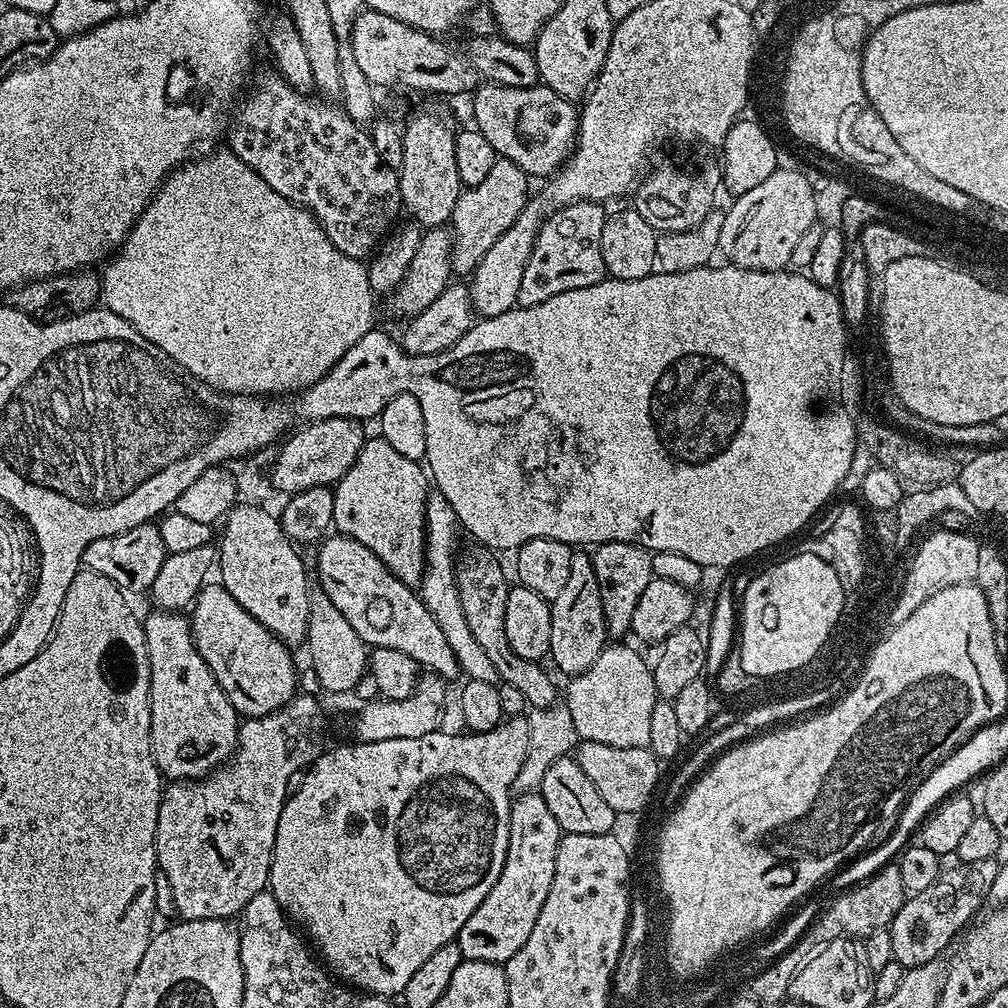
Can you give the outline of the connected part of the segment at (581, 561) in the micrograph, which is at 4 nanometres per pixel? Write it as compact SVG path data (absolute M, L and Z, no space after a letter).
M573 551L570 558L570 578L565 588L558 593L558 598L554 598L550 603L552 617L548 656L556 663L558 671L565 672L565 677L571 678L593 666L610 640L608 627L602 614L600 583L594 574L592 557L587 551Z

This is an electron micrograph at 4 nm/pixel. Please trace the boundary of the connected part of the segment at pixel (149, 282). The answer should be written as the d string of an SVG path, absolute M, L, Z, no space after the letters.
M213 150L201 155L195 162L173 168L172 173L165 178L163 186L136 219L136 227L130 230L115 253L115 259L111 261L112 268L102 272L102 304L130 322L138 334L142 334L142 338L152 340L154 346L170 354L178 366L184 367L211 388L245 396L272 396L279 393L276 392L279 388L291 388L296 394L321 380L344 357L345 348L354 346L354 342L369 332L374 296L368 287L368 269L362 266L357 257L345 257L342 250L338 250L338 246L334 246L334 242L330 242L330 238L320 231L320 224L313 220L312 213L265 187L263 181L257 180L254 170L242 162L242 158L238 158L231 150L223 151Z

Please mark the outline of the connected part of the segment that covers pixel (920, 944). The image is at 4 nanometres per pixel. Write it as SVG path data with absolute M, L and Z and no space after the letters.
M995 859L965 864L956 862L953 865L953 868L945 867L941 871L934 886L911 893L905 899L902 910L898 910L898 914L892 919L892 958L904 969L922 966L945 955L943 952L947 950L948 943L952 939L955 941L973 923L972 915L986 904L990 886L994 886L994 878L998 878L1000 869L1000 864Z

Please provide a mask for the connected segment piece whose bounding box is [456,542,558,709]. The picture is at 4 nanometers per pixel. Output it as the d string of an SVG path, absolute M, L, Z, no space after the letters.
M472 542L469 545L469 548L461 547L456 557L456 585L470 634L474 634L486 658L494 662L497 677L503 683L516 687L529 709L552 707L558 700L555 682L546 673L536 672L537 661L518 658L518 654L510 650L510 642L506 642L506 598L510 581L504 577L504 568L496 557L499 555L482 544Z

